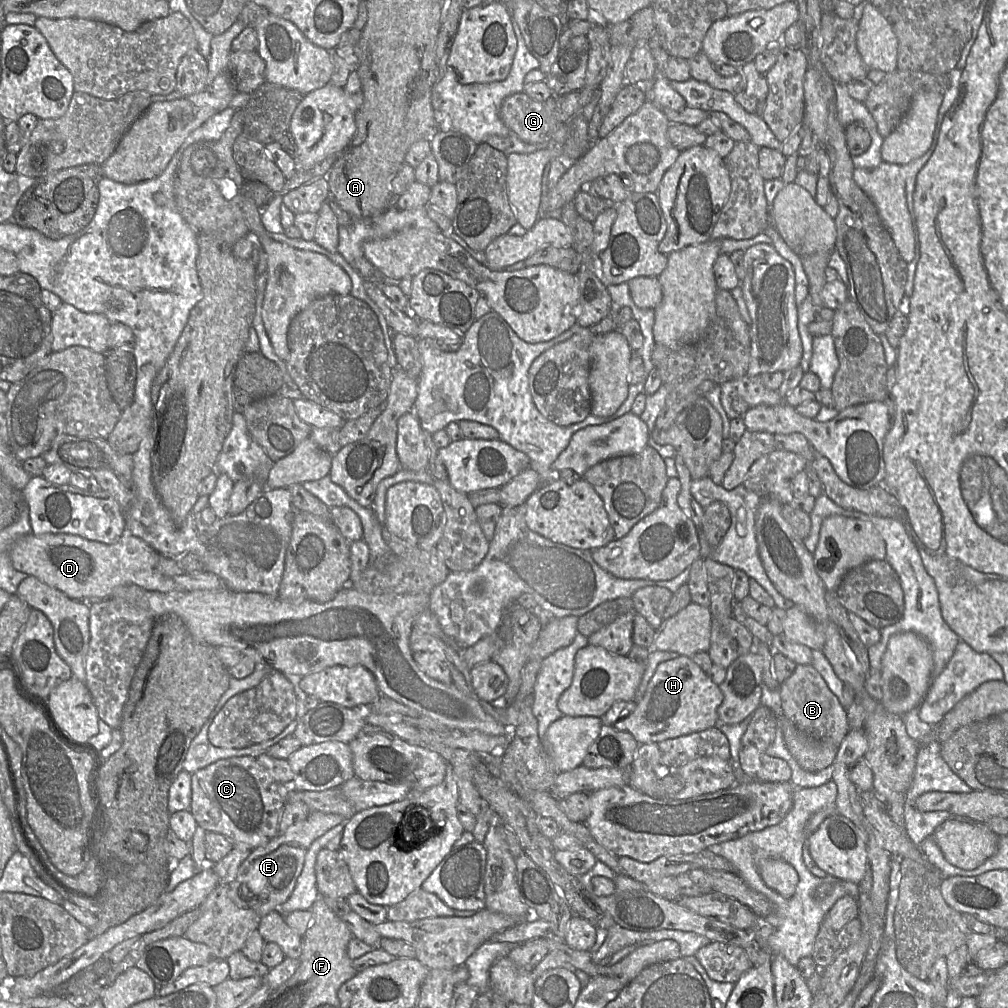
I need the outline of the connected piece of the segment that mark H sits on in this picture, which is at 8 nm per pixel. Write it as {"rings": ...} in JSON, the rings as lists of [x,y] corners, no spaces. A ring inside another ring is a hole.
{"rings":[[[680,655],[657,666],[634,711],[613,727],[629,732],[639,744],[658,743],[716,726],[722,701],[719,686],[690,657]]]}

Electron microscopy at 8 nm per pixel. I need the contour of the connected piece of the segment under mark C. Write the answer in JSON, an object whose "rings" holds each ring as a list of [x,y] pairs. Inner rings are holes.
{"rings":[[[239,756],[220,759],[191,775],[191,806],[197,826],[205,831],[220,833],[233,845],[246,844],[251,849],[266,845],[279,832],[279,821],[285,805],[289,785],[276,781],[271,774],[259,764],[257,758]]]}

